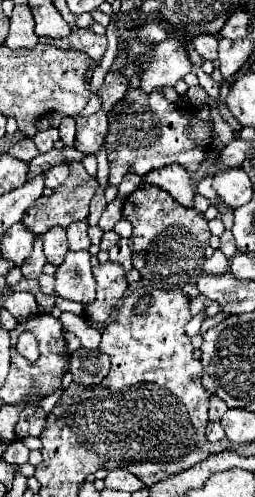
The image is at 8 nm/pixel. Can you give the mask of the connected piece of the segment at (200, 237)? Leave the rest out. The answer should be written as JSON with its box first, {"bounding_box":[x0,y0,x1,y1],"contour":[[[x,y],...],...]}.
{"bounding_box":[122,184,210,288],"contour":[[[140,184],[126,200],[122,208],[124,218],[132,224],[132,262],[140,272],[140,278],[148,286],[158,288],[180,288],[194,282],[202,274],[204,250],[210,240],[208,222],[194,208],[184,208],[170,194],[158,186]]]}

